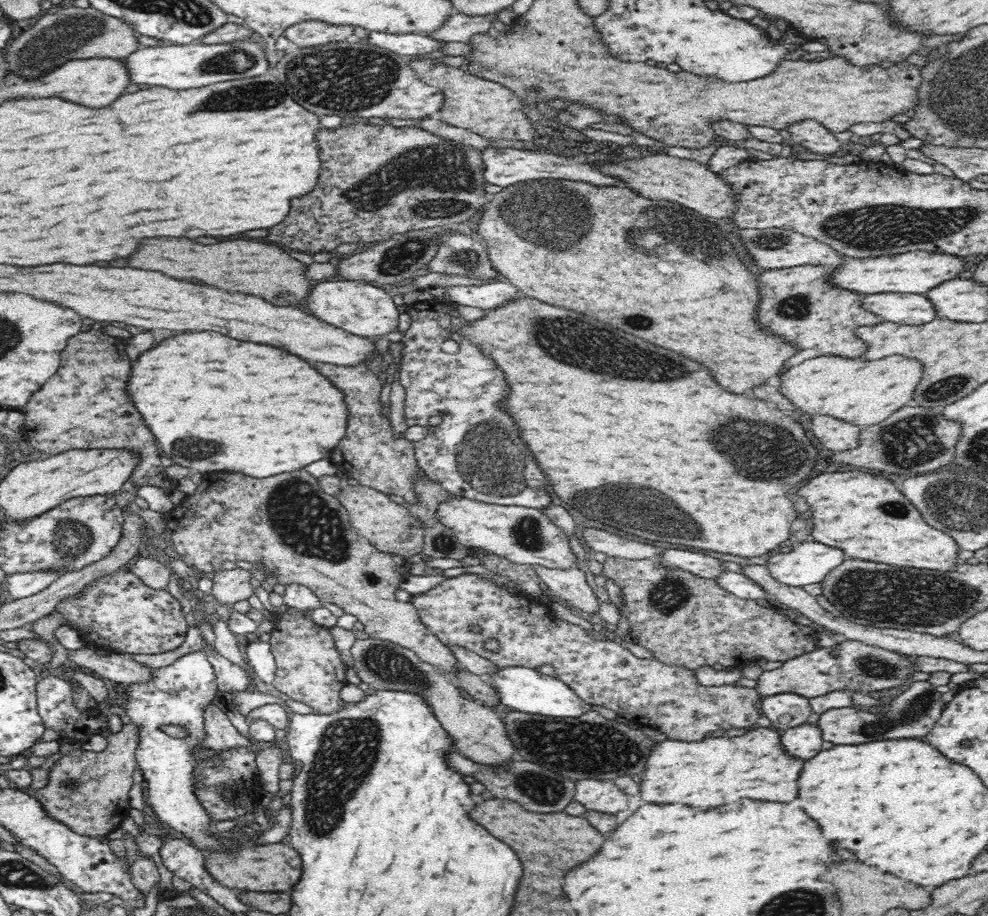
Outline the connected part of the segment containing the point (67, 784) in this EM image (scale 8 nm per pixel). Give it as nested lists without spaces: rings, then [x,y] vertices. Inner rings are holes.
[[[132,724],[124,725],[117,734],[108,735],[109,746],[101,752],[82,751],[76,756],[66,756],[58,758],[52,762],[48,768],[48,776],[42,788],[31,792],[31,795],[40,803],[41,811],[44,812],[45,819],[51,820],[68,827],[68,830],[80,836],[90,839],[98,839],[100,843],[108,845],[108,836],[118,830],[120,824],[129,817],[130,801],[128,801],[128,791],[132,788],[134,772],[139,768],[135,751],[137,748],[137,732],[133,730]]]

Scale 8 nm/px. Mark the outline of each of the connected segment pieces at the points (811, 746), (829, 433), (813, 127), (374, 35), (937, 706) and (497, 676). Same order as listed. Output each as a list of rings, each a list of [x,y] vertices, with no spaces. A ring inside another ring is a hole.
[[[797,726],[792,730],[785,730],[786,734],[780,738],[780,743],[784,752],[790,754],[790,758],[810,760],[822,750],[820,732],[816,732],[816,726]]]
[[[828,416],[812,418],[812,434],[822,444],[822,448],[832,452],[842,452],[857,446],[860,428],[852,428],[850,424],[840,424],[840,420],[832,420]]]
[[[816,120],[795,124],[788,129],[787,134],[791,140],[800,144],[802,148],[806,148],[808,152],[835,156],[836,152],[842,150],[842,143],[834,136],[834,133]]]
[[[369,31],[367,40],[361,40],[358,43],[368,43],[368,45],[379,46],[386,50],[391,50],[396,54],[409,58],[412,55],[426,54],[434,52],[443,43],[434,41],[424,34],[406,33],[394,34],[392,32]]]
[[[914,682],[908,690],[898,695],[885,710],[858,711],[854,708],[836,708],[824,712],[818,718],[818,728],[822,732],[824,742],[832,744],[866,744],[876,740],[894,740],[894,738],[912,738],[912,736],[926,736],[934,728],[935,721],[940,718],[946,702],[942,700],[943,694],[937,692],[928,682]]]
[[[495,665],[492,672],[482,678],[492,686],[494,695],[500,705],[507,706],[519,712],[542,714],[545,716],[575,718],[589,712],[591,706],[581,700],[564,682],[557,677],[546,676],[536,672],[536,669],[524,665]]]

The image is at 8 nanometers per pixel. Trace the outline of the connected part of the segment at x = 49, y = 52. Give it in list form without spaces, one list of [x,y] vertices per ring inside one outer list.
[[[72,5],[44,15],[30,29],[19,31],[6,47],[5,58],[10,69],[18,69],[24,76],[38,76],[68,60],[124,58],[142,46],[140,35],[131,24],[117,16],[93,6],[78,8]]]

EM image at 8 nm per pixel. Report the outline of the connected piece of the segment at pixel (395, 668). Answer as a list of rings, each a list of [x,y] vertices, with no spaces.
[[[360,634],[351,648],[351,655],[352,667],[356,668],[358,678],[368,684],[370,691],[402,692],[416,695],[418,700],[422,700],[444,729],[450,747],[454,746],[452,749],[461,755],[482,764],[517,756],[517,751],[504,732],[502,716],[479,700],[464,698],[460,686],[445,669],[424,662],[409,648],[380,637],[363,637]]]

